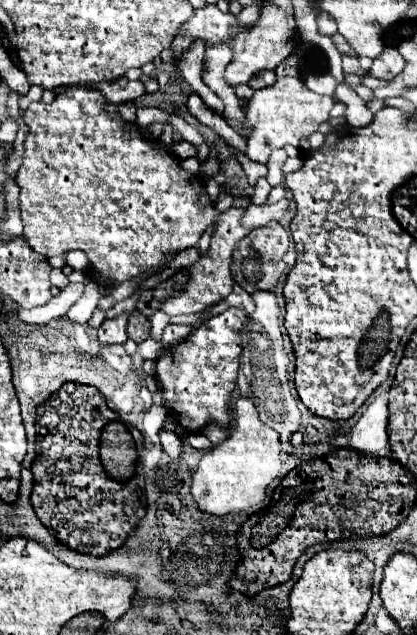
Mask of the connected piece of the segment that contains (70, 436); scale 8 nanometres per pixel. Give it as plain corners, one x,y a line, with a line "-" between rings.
64,384
60,390
56,390
46,402
38,404
36,408
36,428
38,428
38,436
36,436
36,458
34,458
34,464
32,464
32,474
34,474
34,488
32,488
32,508
36,510
36,516
38,520
48,528
52,530
52,534
56,536
56,540
80,554
90,554
90,556
106,556
108,552
112,550
118,550
126,544
126,538
134,532
134,528
138,526
138,522
142,520
144,516
144,508
146,508
146,500
144,500
144,478
142,476
134,476
132,480
128,482
116,482
116,480
110,480
104,472
102,472
102,464
100,464
100,456
98,456
98,442
100,442
100,430
92,430
92,428
66,428
70,426
70,422
66,424
66,416
116,416
116,412
112,412
108,406
106,406
106,400
104,396
92,388
92,386
82,386
82,384

